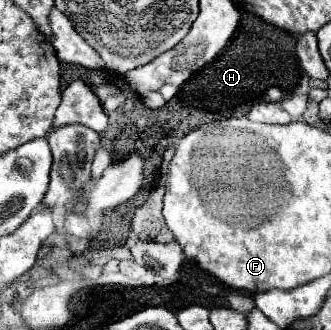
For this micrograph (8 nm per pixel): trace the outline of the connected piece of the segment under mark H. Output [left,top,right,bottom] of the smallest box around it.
[62,21,300,177]

